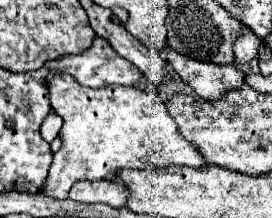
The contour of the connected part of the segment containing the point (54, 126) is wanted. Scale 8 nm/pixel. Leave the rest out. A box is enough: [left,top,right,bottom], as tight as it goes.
[40,112,63,143]

